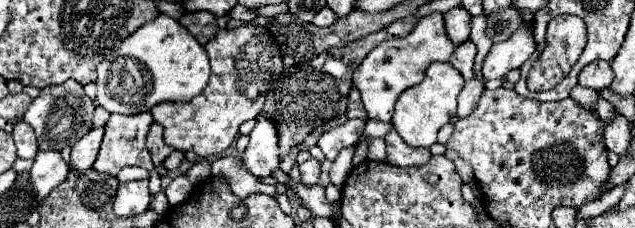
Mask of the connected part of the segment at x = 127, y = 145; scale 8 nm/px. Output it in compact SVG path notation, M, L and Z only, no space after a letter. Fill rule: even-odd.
M140 112L136 116L124 116L124 114L110 114L110 120L106 122L104 126L104 138L102 138L102 146L100 146L100 152L98 152L98 158L94 162L94 170L96 172L104 172L104 174L110 174L110 176L116 176L124 166L140 166L140 168L146 168L150 172L150 194L156 196L160 190L162 190L162 180L160 180L160 174L156 172L152 160L150 160L150 154L146 150L146 134L150 130L150 124L152 124L152 114L150 112Z

